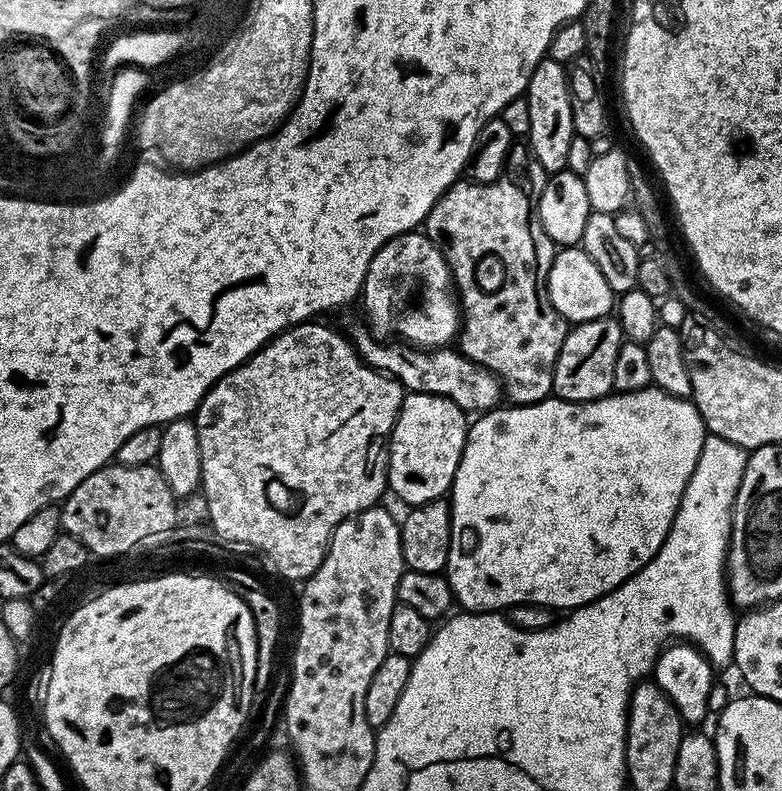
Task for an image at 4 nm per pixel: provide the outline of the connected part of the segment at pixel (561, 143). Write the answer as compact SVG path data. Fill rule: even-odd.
M547 58L542 59L538 62L538 66L534 66L526 89L526 99L530 106L530 130L526 143L536 155L536 161L548 174L565 171L568 166L566 153L570 151L570 142L574 135L568 73L569 69L565 65Z

